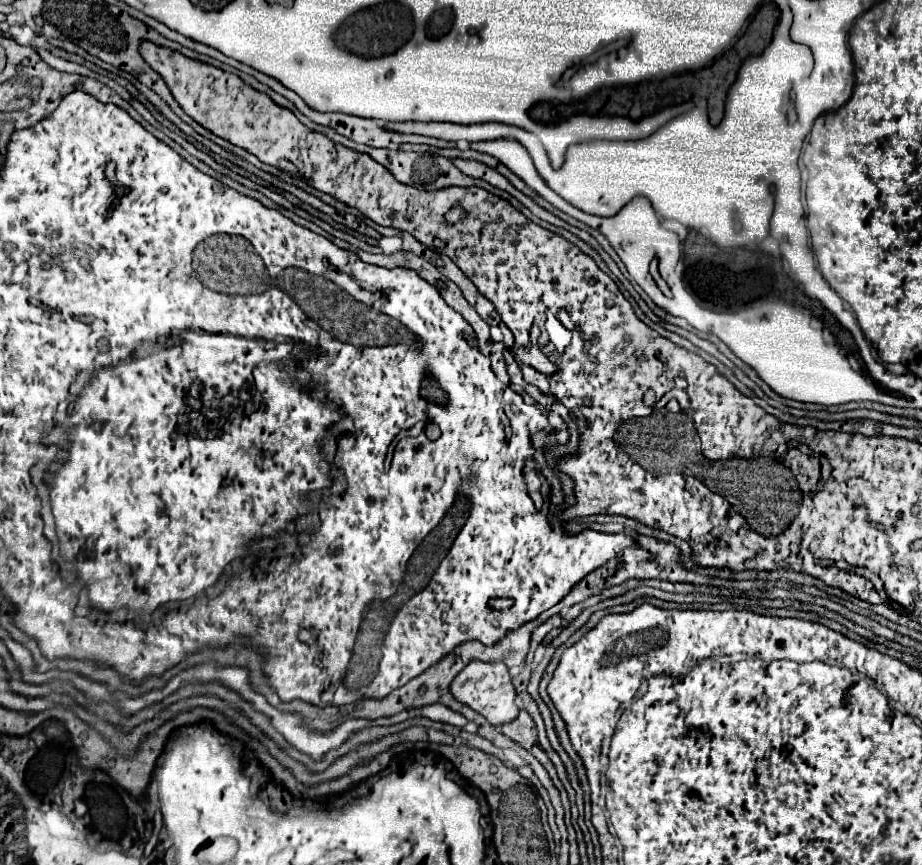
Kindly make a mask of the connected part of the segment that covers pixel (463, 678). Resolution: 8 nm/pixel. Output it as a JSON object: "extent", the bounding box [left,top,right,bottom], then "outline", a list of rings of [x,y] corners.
{"extent":[449,660,519,726],"outline":[[[475,660],[471,664],[467,664],[459,676],[455,676],[455,680],[451,682],[449,692],[455,696],[457,702],[473,708],[475,712],[479,712],[481,716],[487,718],[487,722],[491,726],[503,726],[511,720],[515,720],[519,716],[519,708],[515,704],[515,688],[511,684],[511,676],[509,670],[503,662],[481,662]]]}

